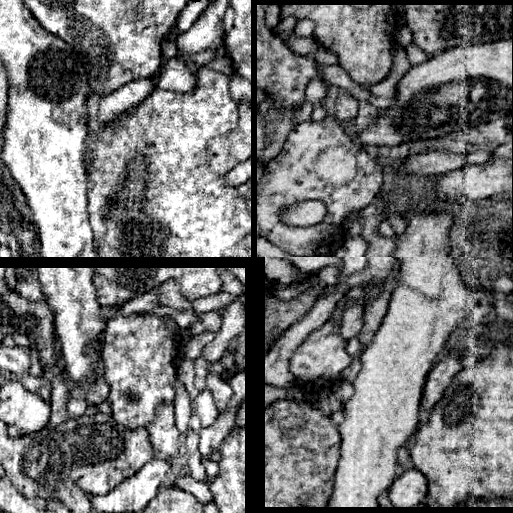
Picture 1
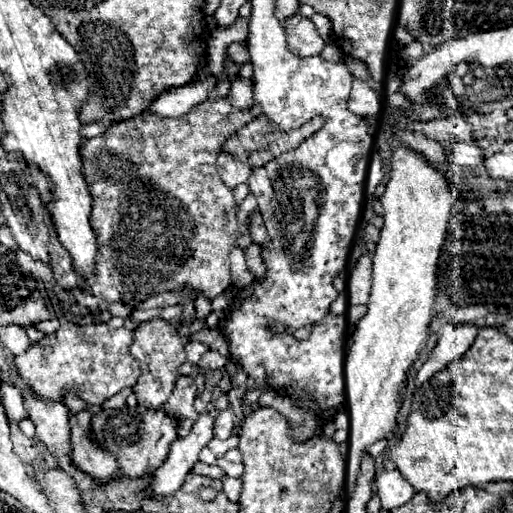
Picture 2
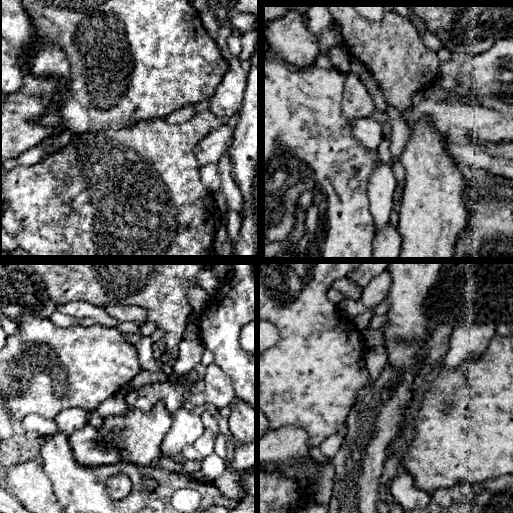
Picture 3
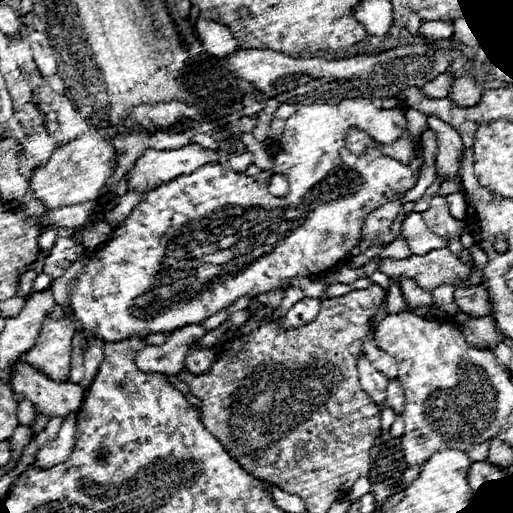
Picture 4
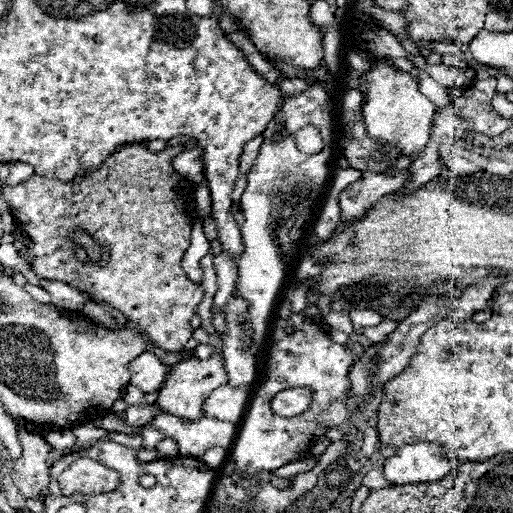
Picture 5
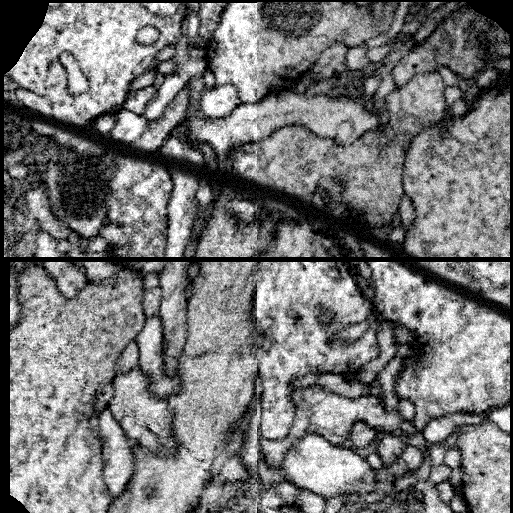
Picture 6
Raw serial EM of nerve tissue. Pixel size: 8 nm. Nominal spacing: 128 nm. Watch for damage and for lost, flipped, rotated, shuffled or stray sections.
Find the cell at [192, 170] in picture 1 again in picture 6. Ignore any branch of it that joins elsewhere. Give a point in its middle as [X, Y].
[284, 171]

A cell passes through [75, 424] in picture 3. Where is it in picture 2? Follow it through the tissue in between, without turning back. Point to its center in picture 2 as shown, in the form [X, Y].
[75, 405]

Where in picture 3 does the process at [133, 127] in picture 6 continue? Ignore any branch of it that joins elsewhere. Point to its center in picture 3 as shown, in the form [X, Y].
[212, 466]

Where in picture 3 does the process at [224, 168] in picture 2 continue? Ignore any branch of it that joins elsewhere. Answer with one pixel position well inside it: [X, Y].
[210, 175]

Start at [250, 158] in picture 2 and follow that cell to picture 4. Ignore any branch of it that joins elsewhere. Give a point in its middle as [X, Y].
[199, 359]

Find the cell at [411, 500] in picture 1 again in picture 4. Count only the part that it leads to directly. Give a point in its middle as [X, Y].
[375, 11]

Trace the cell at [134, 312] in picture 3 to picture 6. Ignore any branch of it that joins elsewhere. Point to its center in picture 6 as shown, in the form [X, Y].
[332, 62]

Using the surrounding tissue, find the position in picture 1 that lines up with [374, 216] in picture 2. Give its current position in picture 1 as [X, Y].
[385, 222]

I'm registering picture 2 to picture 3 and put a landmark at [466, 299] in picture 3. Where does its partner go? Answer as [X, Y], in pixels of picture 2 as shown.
[452, 290]

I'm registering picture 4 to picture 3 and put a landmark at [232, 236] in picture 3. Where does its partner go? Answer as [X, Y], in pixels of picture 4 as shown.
[252, 288]

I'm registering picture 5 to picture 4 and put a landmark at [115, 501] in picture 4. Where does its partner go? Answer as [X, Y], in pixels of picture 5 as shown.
[120, 17]

